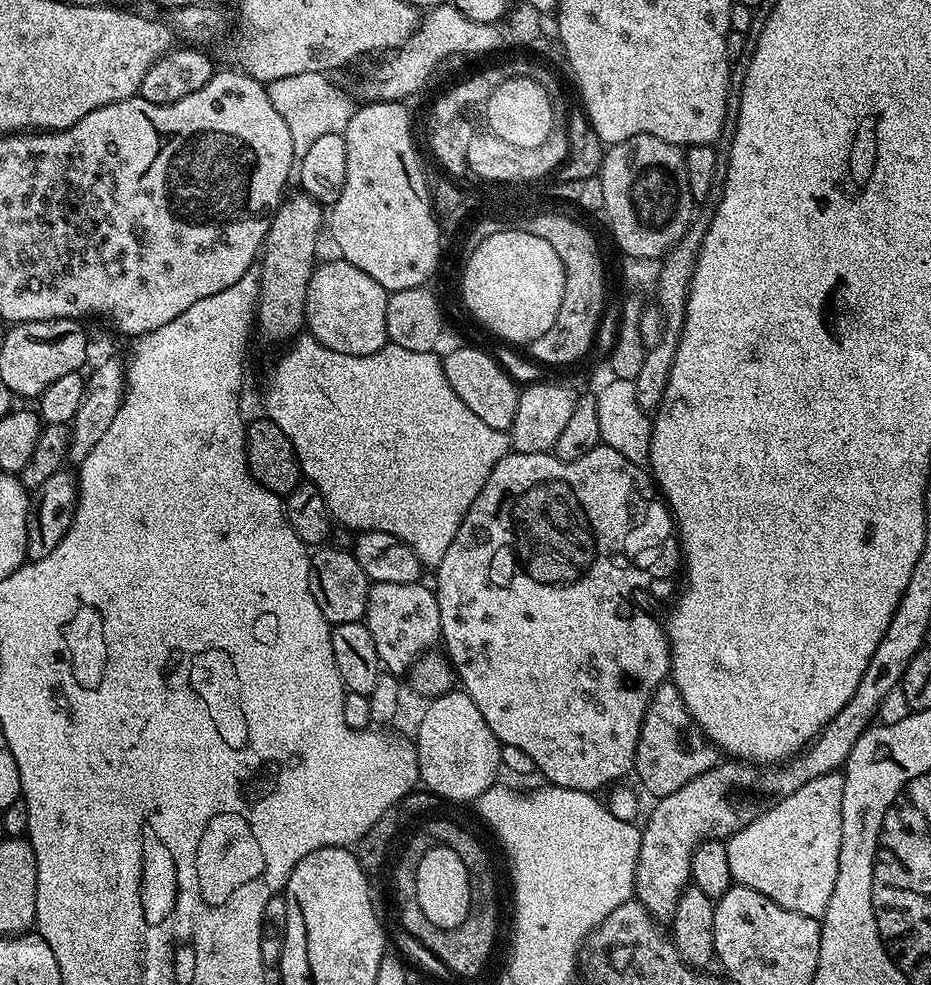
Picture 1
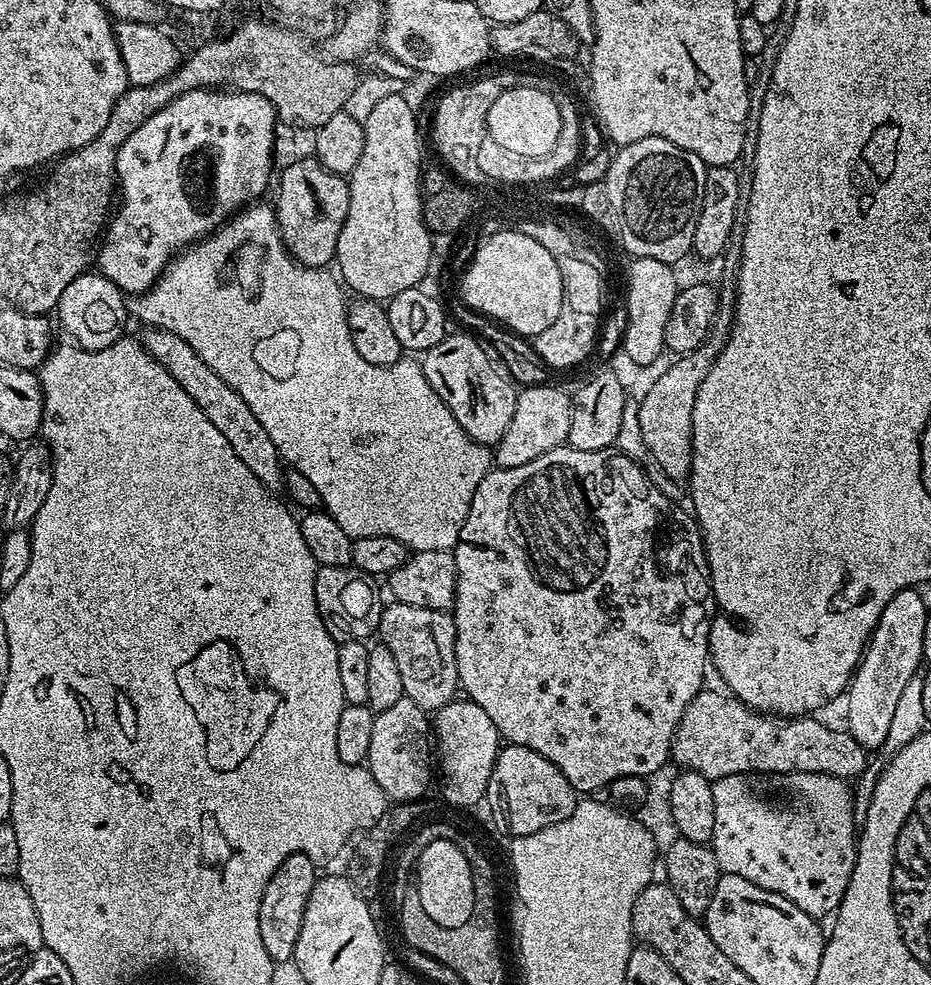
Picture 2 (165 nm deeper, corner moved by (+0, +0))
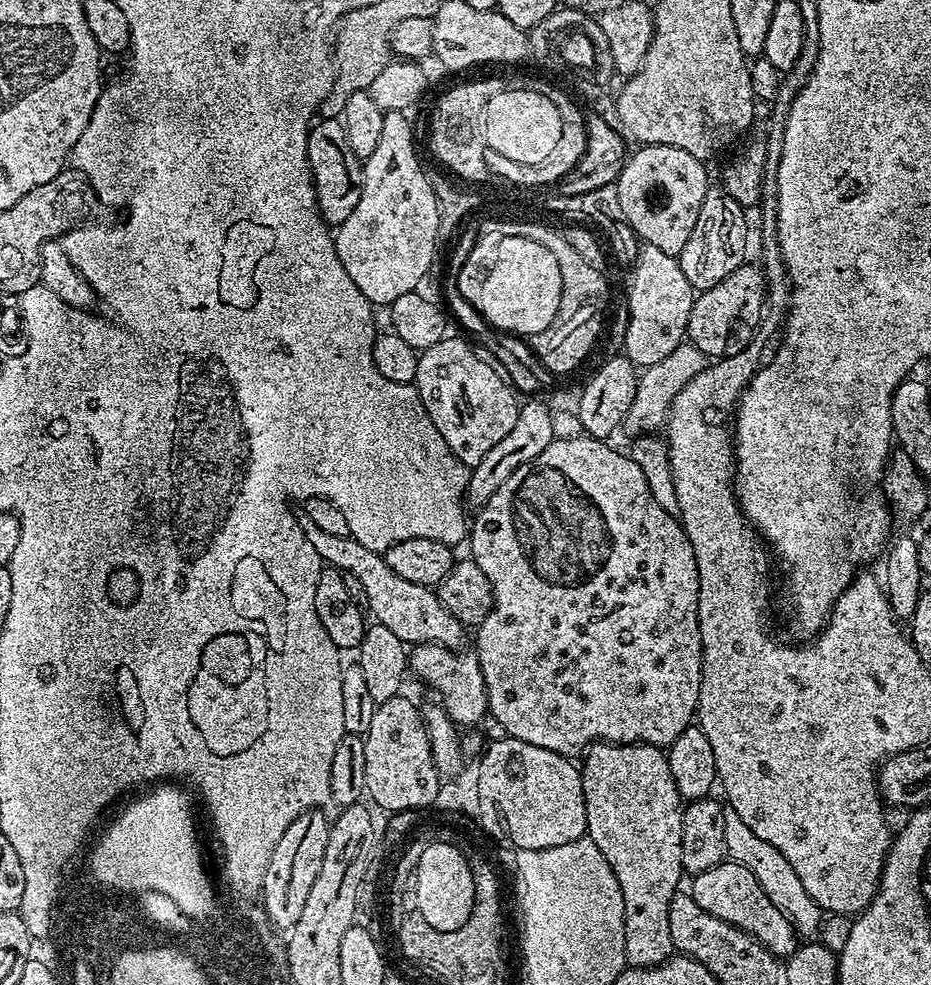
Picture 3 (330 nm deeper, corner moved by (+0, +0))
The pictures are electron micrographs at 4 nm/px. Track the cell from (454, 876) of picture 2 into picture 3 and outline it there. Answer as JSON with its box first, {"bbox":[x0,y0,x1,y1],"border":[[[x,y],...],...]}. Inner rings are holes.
{"bbox":[414,842,474,932],"border":[[[437,842],[422,852],[415,873],[414,907],[422,910],[422,918],[434,926],[434,930],[449,932],[458,930],[470,918],[474,906],[474,878],[467,858],[456,845]]]}

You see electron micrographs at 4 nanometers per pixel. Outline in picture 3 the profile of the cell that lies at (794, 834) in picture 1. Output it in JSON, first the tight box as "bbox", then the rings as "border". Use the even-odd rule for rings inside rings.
{"bbox":[724,807,822,937],"border":[[[730,807],[724,809],[724,851],[737,864],[746,866],[754,878],[758,878],[758,886],[762,886],[762,890],[766,890],[766,898],[770,898],[770,902],[774,902],[774,906],[786,914],[797,937],[815,937],[812,935],[820,928],[822,909],[814,902],[814,898],[810,898],[810,894],[806,894],[802,882],[798,882],[794,866],[790,866],[790,862],[786,862],[786,858],[782,858],[782,854],[778,854],[770,842],[762,842],[762,838],[758,838],[758,834],[754,834],[754,830],[750,830],[750,826],[746,826],[746,822],[742,822],[742,818],[738,818],[736,811]]]}

